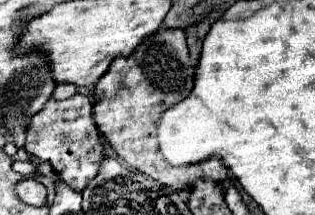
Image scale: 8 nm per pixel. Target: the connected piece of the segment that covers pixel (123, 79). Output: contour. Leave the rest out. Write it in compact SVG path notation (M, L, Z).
M161 25L155 33L147 35L129 57L119 57L111 63L109 71L97 82L93 95L93 99L97 100L93 105L93 119L105 141L133 169L153 177L155 181L161 181L171 189L189 187L193 181L205 177L213 177L215 181L223 183L223 179L227 177L227 169L219 159L211 159L181 169L167 165L159 151L157 141L159 117L169 107L189 97L193 89L193 77L195 77L195 63L191 63L185 31Z

